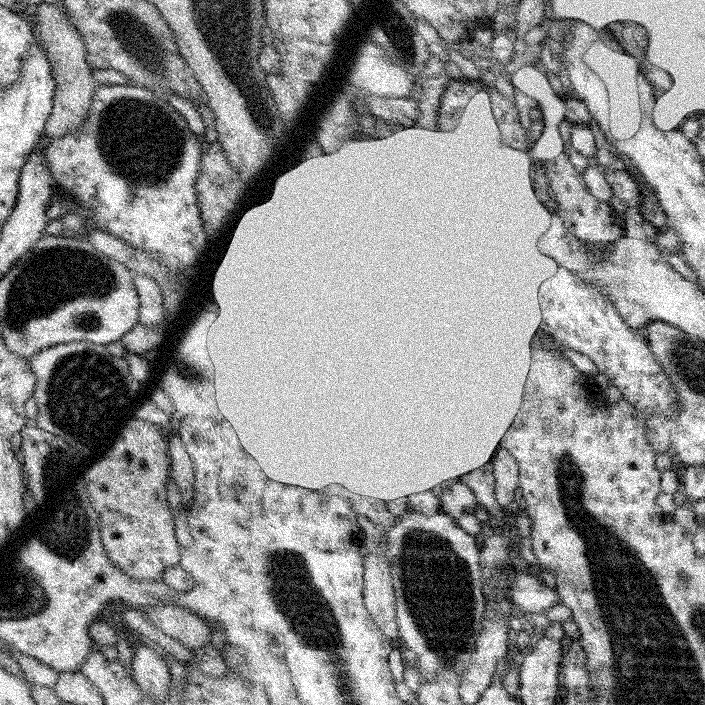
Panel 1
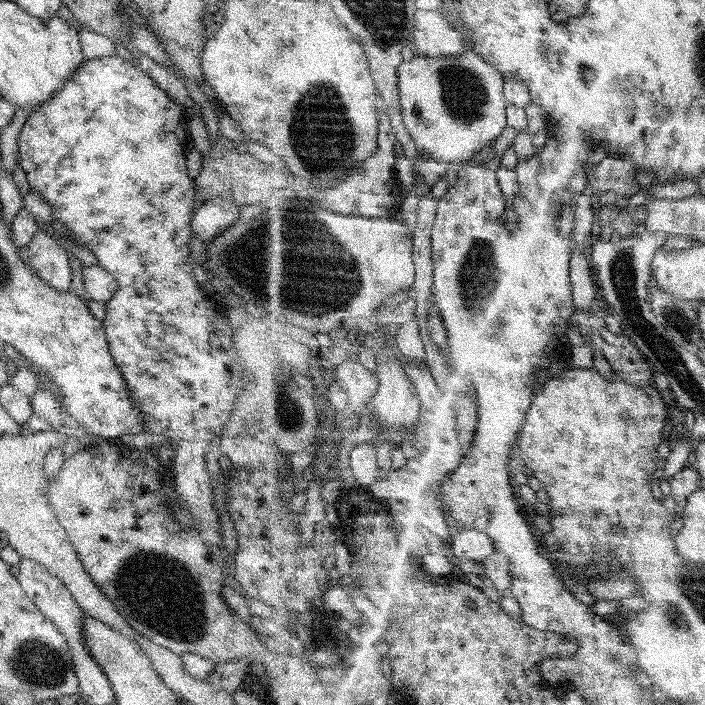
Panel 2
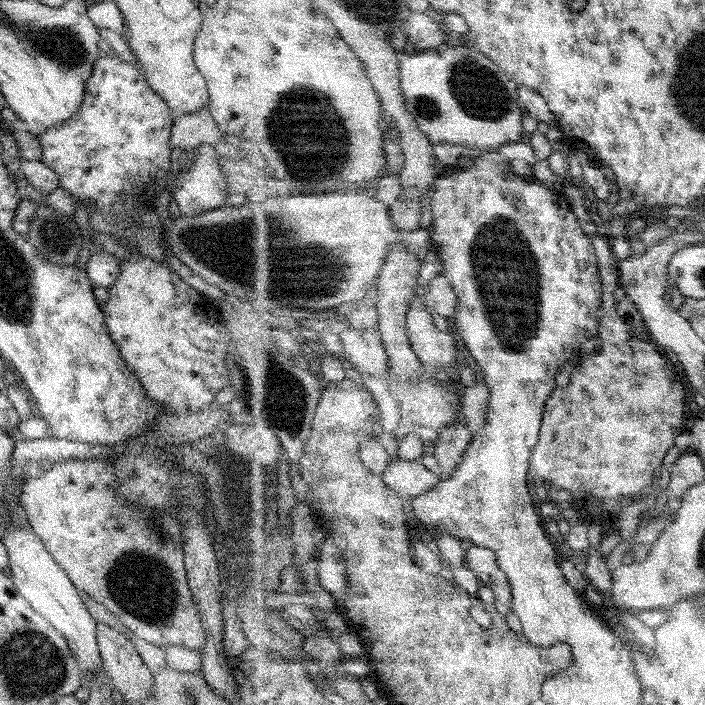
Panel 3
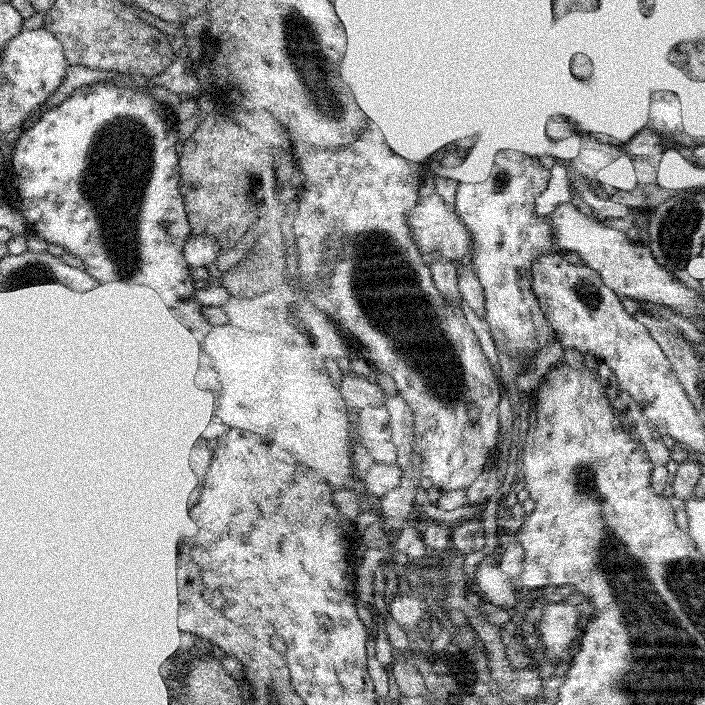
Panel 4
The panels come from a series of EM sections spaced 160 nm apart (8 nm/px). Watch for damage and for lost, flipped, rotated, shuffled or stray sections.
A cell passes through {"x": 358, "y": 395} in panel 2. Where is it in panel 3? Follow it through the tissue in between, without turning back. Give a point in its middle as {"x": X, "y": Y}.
{"x": 365, "y": 350}

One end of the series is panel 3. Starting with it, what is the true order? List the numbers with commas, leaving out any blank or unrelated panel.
3, 2, 4, 1

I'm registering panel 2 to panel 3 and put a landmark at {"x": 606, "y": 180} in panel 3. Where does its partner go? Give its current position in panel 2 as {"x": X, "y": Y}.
{"x": 595, "y": 169}

